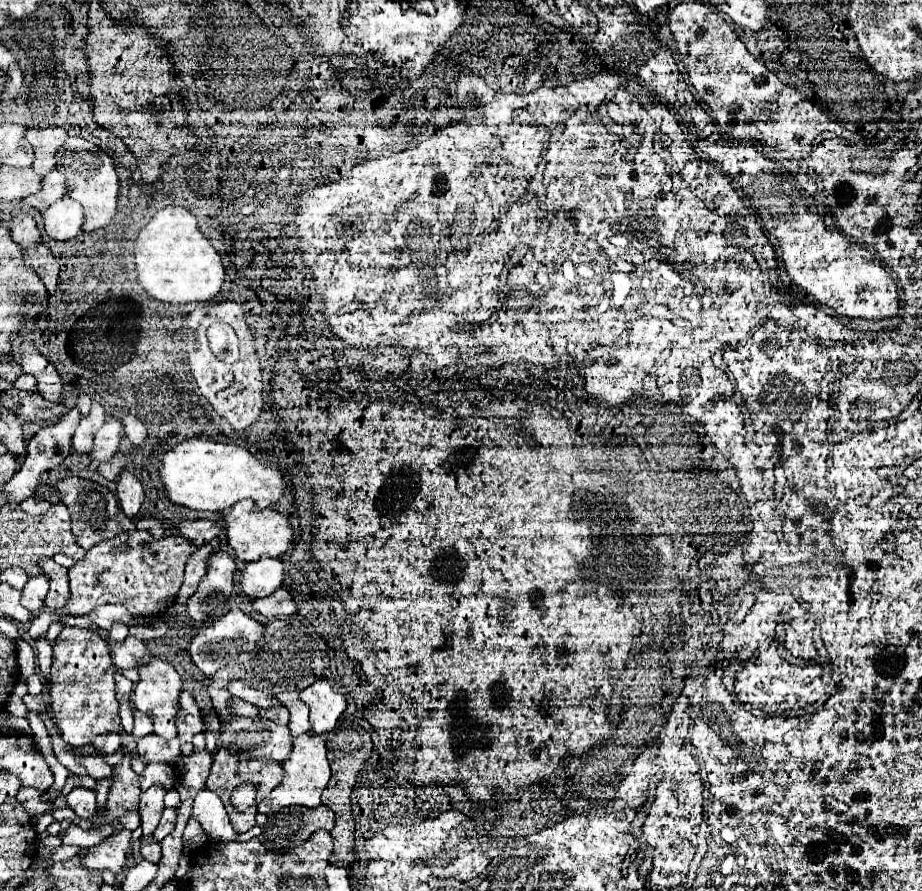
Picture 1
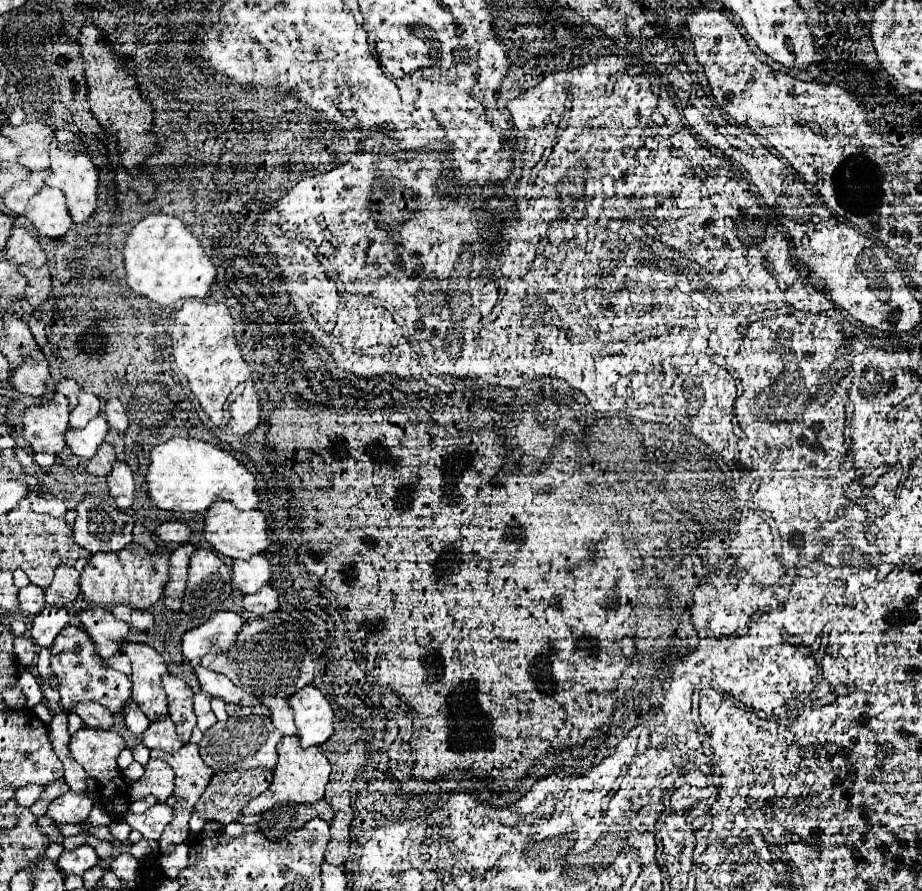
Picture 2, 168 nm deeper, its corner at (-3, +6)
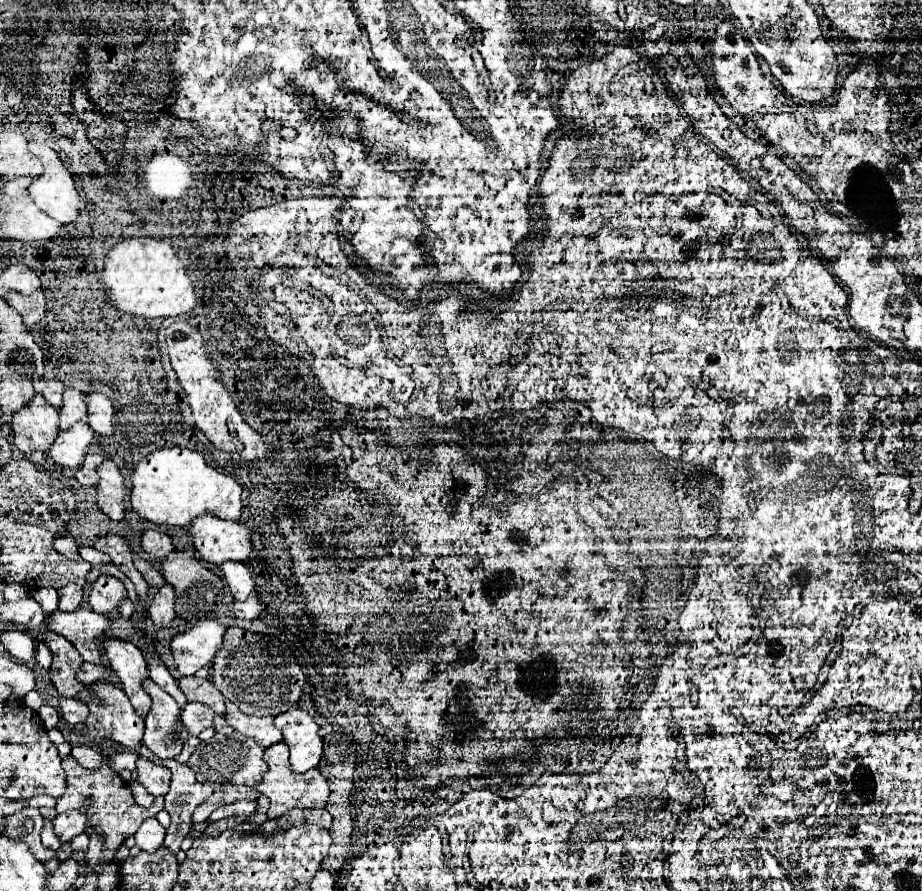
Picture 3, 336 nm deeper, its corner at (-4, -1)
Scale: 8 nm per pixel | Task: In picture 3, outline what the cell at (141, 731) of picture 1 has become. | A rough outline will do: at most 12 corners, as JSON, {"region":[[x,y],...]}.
{"region":[[96,682],[96,700],[76,732],[128,748],[144,736],[144,720],[116,684]]}

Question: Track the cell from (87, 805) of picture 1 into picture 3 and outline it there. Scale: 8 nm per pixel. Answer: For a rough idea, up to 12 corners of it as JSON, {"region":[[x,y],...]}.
{"region":[[68,810],[54,818],[60,842],[84,832],[86,814]]}

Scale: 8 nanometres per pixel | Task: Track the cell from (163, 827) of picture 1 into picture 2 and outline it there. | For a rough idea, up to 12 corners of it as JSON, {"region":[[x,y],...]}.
{"region":[[157,803],[143,815],[125,813],[131,829],[157,841],[173,809]]}

